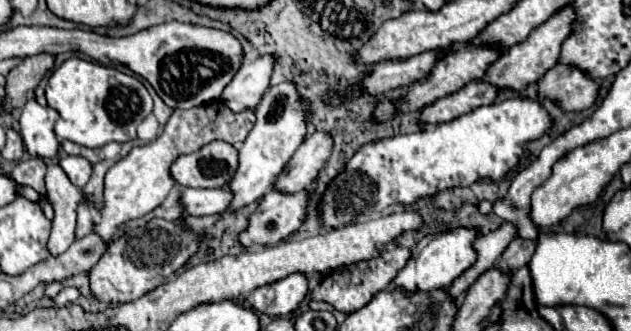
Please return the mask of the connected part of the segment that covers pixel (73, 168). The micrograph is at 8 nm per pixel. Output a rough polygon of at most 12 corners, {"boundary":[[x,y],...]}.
{"boundary":[[65,156],[59,166],[75,184],[87,184],[91,164],[81,156]]}

